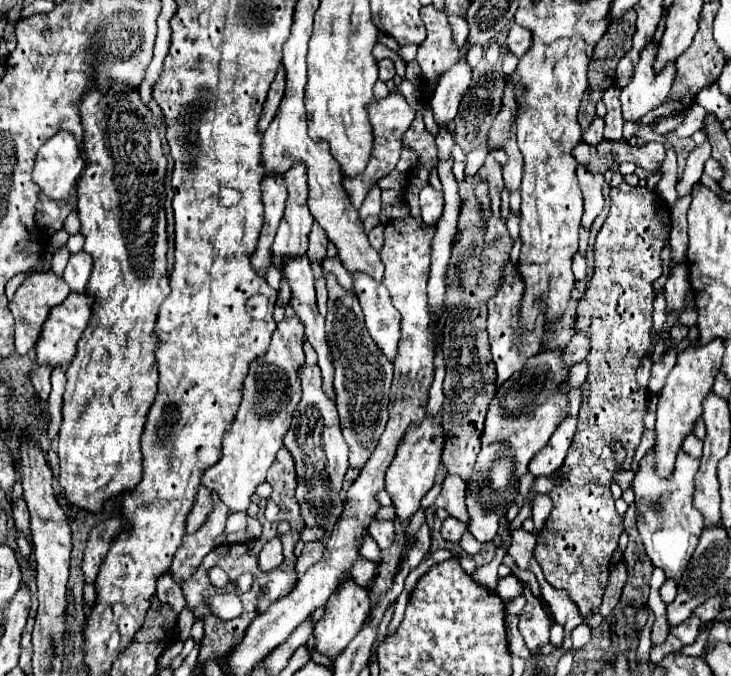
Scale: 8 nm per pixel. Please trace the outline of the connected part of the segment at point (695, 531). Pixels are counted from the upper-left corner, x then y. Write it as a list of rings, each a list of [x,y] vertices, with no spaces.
[[[650,449],[642,457],[640,469],[634,477],[634,493],[638,505],[638,531],[646,547],[646,555],[652,561],[652,565],[660,567],[666,573],[666,579],[672,581],[680,581],[698,545],[700,533],[704,529],[704,519],[700,517],[700,511],[692,505],[694,475],[698,465],[700,465],[698,459],[692,459],[680,451],[680,457],[676,459],[674,475],[668,481],[662,481],[662,477],[656,477],[652,469],[652,449]]]

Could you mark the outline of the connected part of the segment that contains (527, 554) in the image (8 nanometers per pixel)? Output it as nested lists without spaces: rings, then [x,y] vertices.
[[[522,529],[512,531],[512,547],[508,553],[514,557],[520,569],[528,569],[528,563],[534,555],[534,547],[536,547],[536,537],[532,533],[526,533]]]

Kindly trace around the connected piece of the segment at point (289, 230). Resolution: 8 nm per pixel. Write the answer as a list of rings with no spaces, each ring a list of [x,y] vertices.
[[[294,163],[282,179],[288,189],[284,217],[280,219],[280,227],[274,239],[272,255],[276,257],[274,265],[280,269],[284,257],[302,255],[308,249],[308,233],[312,229],[314,217],[308,209],[308,183],[306,183],[306,165]]]

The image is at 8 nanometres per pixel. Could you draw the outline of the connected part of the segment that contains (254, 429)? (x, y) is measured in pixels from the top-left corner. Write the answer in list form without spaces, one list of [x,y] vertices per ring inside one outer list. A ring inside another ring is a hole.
[[[286,317],[278,323],[268,351],[250,363],[250,371],[242,385],[238,413],[230,429],[224,433],[222,459],[202,475],[202,485],[210,491],[218,491],[220,499],[230,507],[230,513],[248,509],[254,489],[266,479],[268,467],[282,449],[282,437],[288,431],[292,413],[300,401],[298,369],[304,365],[302,343],[304,323],[298,317]],[[266,401],[276,401],[276,409],[268,409],[264,405]]]

